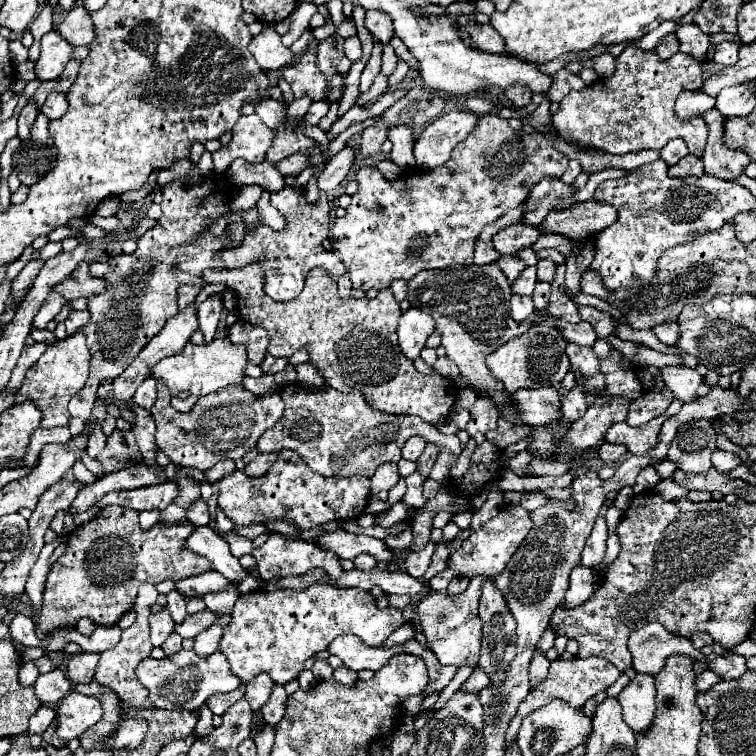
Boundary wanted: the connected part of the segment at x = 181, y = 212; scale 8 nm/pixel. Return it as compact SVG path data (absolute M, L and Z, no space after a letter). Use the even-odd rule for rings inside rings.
M258 114L240 116L232 128L230 144L212 154L214 166L210 174L200 174L198 166L194 166L188 176L162 186L164 198L160 202L162 216L158 218L158 224L138 240L138 248L132 254L112 252L108 256L110 272L104 274L108 288L102 294L88 298L88 310L92 316L84 326L84 332L92 354L90 376L86 386L70 400L72 417L86 421L91 415L100 382L124 372L136 354L160 332L160 328L164 328L166 320L178 314L178 286L182 282L172 274L172 268L180 268L198 278L202 278L204 270L226 270L226 264L220 264L216 252L220 252L220 248L232 248L232 244L242 244L244 240L244 220L240 212L228 216L228 228L222 236L210 232L210 224L230 212L230 194L236 192L234 184L228 180L228 170L236 158L254 164L264 162L272 140L274 130L266 128Z

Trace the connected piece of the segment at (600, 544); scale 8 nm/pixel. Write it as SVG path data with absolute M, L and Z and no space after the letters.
M598 516L594 530L590 534L590 538L586 540L586 546L582 550L582 564L586 568L596 568L604 554L606 554L606 538L608 538L608 526L606 526L606 518Z

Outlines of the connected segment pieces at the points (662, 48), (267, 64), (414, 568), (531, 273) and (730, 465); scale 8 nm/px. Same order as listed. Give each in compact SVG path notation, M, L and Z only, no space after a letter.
M666 34L658 44L656 44L656 48L654 48L654 52L658 54L658 56L662 56L662 58L670 58L670 56L674 56L676 52L678 52L678 46L680 42L678 42L678 38L674 36L674 34Z
M264 24L262 32L252 38L248 48L264 72L280 70L286 66L286 62L294 60L292 52L280 42L280 34L276 32L274 24Z
M430 542L424 550L408 554L408 558L404 560L406 574L410 574L412 578L422 578L422 576L424 576L424 572L426 572L426 568L428 568L428 562L430 562L430 558L432 558L434 548L436 548L436 546Z
M530 266L526 268L518 280L512 284L512 294L532 294L534 292L534 286L536 286L536 268Z
M716 450L716 452L712 454L712 464L714 464L714 468L720 470L720 472L730 472L730 470L734 470L734 468L740 464L740 458L738 458L736 454Z

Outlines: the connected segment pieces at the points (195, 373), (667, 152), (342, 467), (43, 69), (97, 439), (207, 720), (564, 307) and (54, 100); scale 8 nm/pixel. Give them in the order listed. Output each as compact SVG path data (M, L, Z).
M214 338L210 344L186 344L184 350L180 350L176 356L168 356L164 360L160 360L154 368L152 368L152 378L160 378L166 382L166 388L170 390L170 404L180 410L180 412L188 412L192 410L192 406L196 404L196 400L200 396L206 396L210 392L216 392L228 384L242 384L244 378L244 368L246 368L246 352L244 346L236 346L232 344L228 338Z
M676 138L676 140L670 140L662 150L660 150L660 158L668 164L668 166L674 166L678 160L682 160L684 156L688 154L688 146L682 138Z
M302 384L282 386L280 394L286 404L286 412L268 432L258 440L260 452L278 452L284 448L294 450L306 464L324 476L368 476L372 478L376 468L386 462L398 462L404 442L411 436L422 436L440 448L440 456L432 468L432 480L446 482L450 466L460 456L460 440L456 434L446 436L436 426L420 420L418 416L396 416L372 410L372 406L360 394L340 394L334 388L308 390Z
M56 30L46 34L42 38L42 52L40 52L40 58L36 60L36 68L34 68L36 78L40 82L50 82L50 80L60 78L64 66L70 60L72 50L74 48L62 36L58 36Z
M92 420L90 428L88 428L88 456L90 458L96 458L106 446L106 434L102 432L102 424L98 420Z
M202 706L200 708L200 720L198 720L198 726L196 726L194 734L196 734L196 738L202 738L202 736L208 736L212 730L214 730L212 712L206 706Z
M558 264L556 268L556 278L552 282L552 294L550 294L550 304L548 304L548 314L552 318L562 318L566 322L572 322L572 324L578 324L582 322L580 314L578 314L578 308L576 304L562 292L564 288L564 270L566 266L564 264Z
M52 92L52 94L46 98L46 102L44 102L44 106L40 108L40 112L46 114L50 120L56 120L58 116L64 116L66 108L68 108L66 96L60 94L60 92Z

